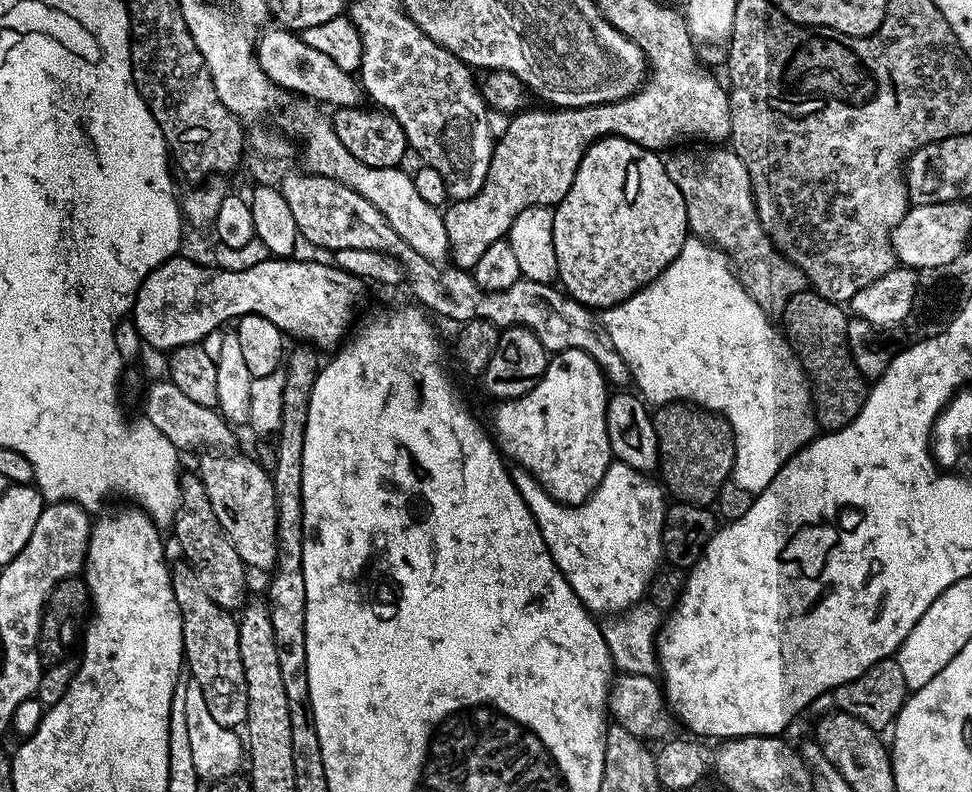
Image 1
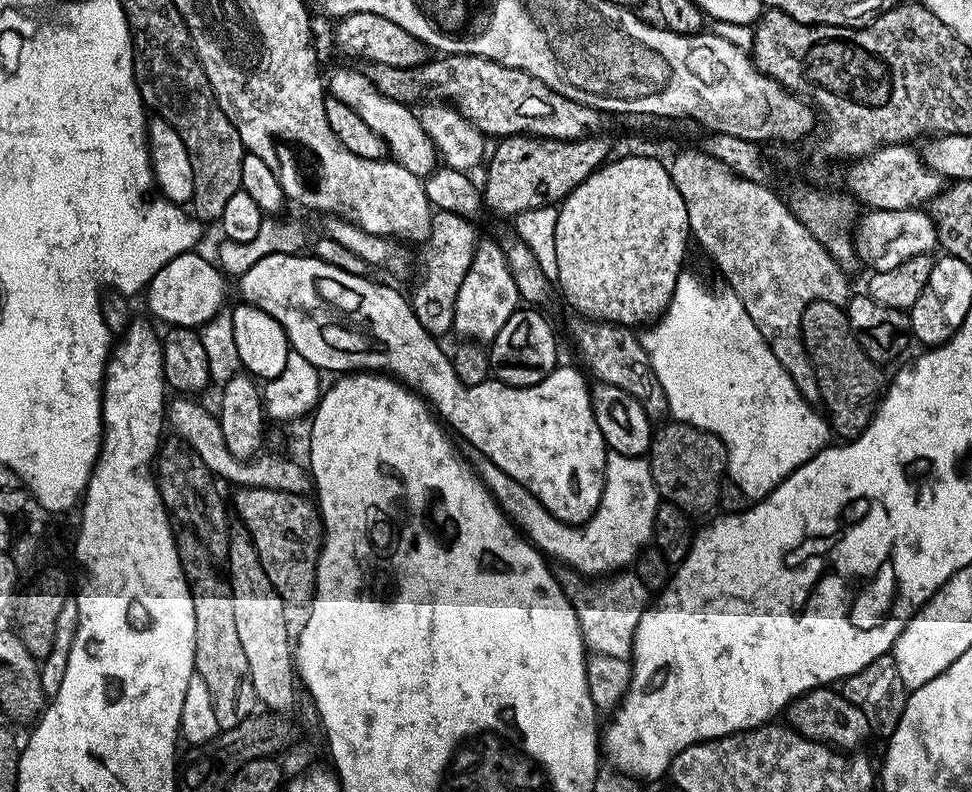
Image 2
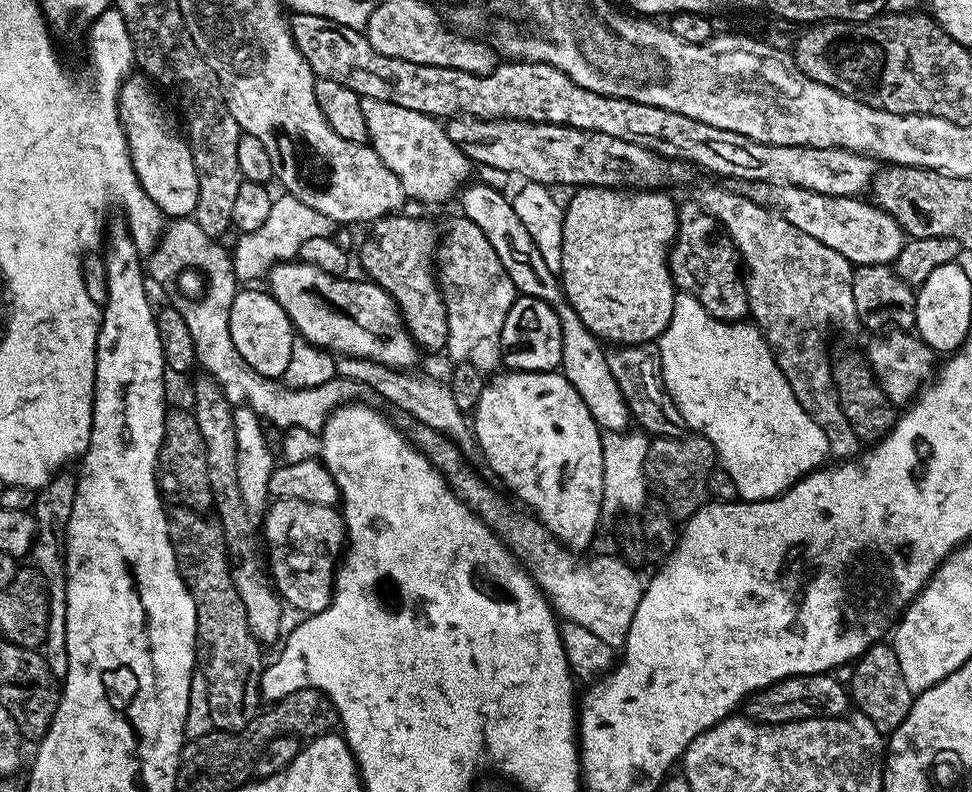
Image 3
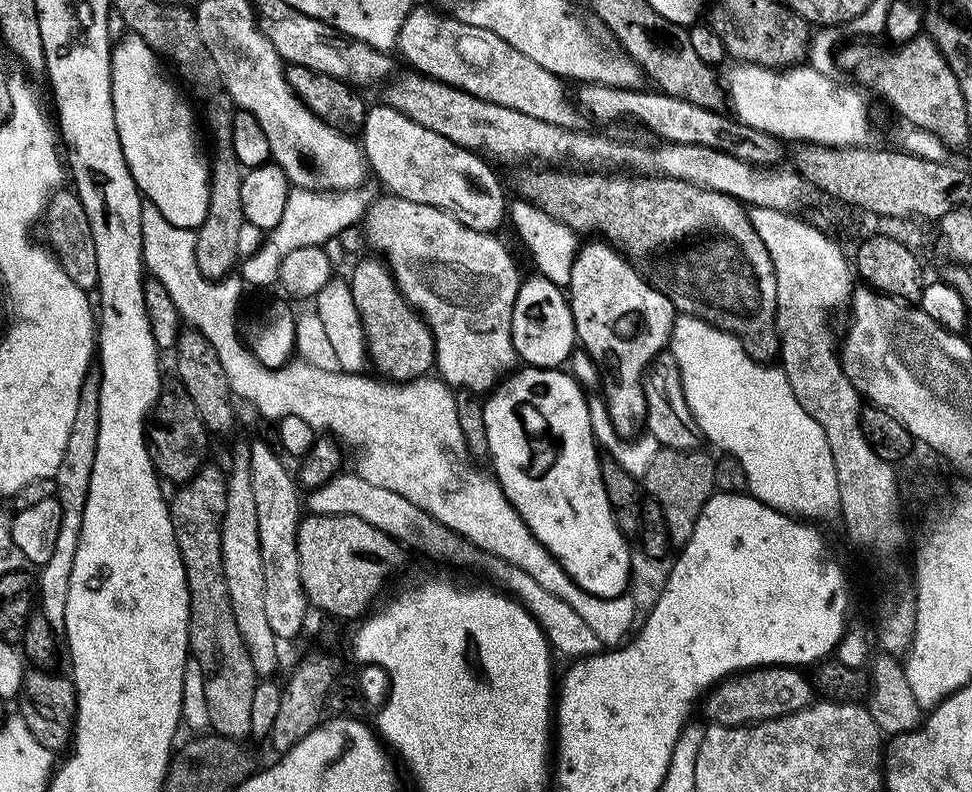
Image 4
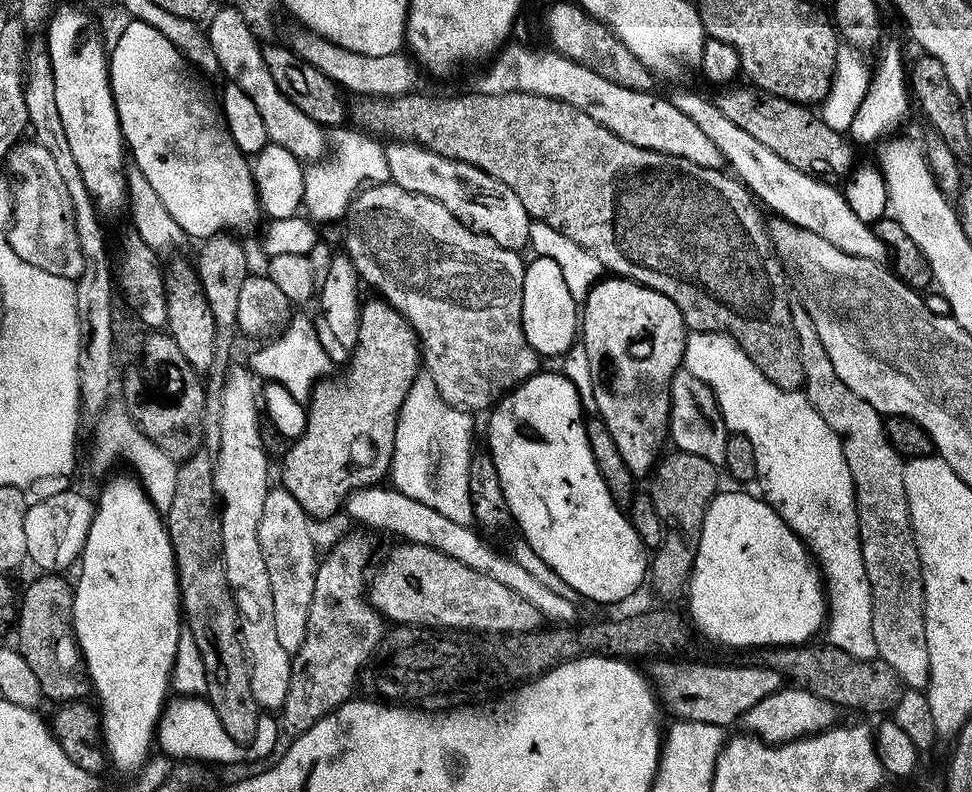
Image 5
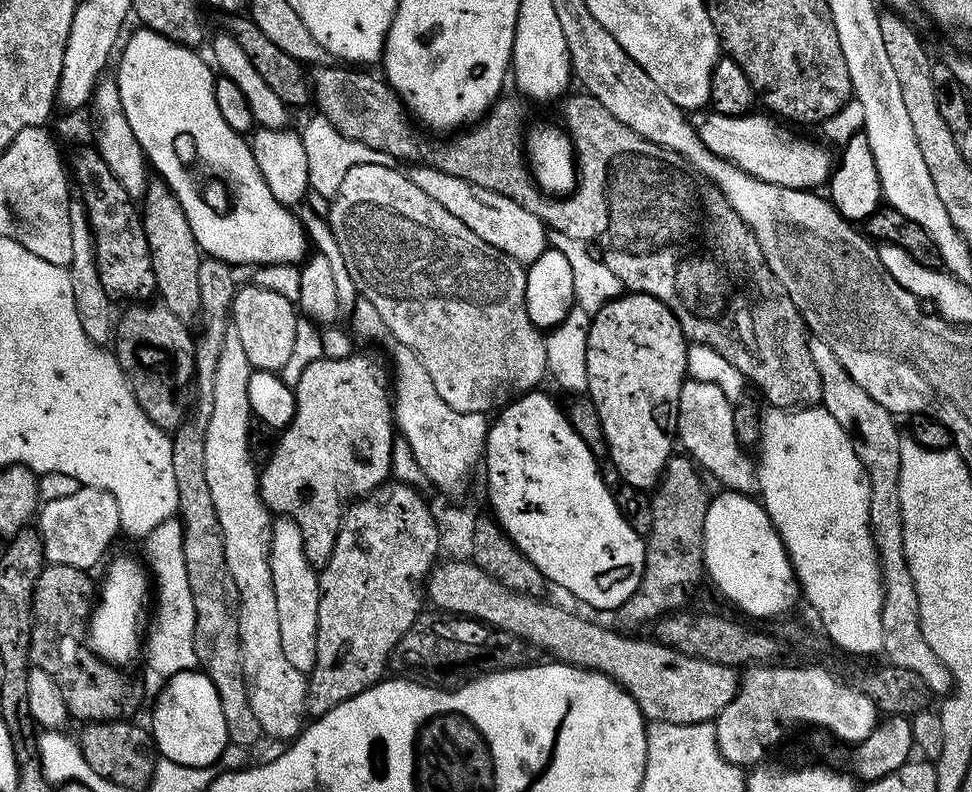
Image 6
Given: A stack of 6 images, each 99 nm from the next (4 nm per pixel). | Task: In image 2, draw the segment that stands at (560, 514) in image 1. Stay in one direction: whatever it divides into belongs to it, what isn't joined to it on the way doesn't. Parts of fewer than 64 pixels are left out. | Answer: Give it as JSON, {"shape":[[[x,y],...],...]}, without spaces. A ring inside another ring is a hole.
{"shape":[[[469,447],[467,451],[466,459],[475,470],[476,475],[480,477],[480,481],[488,487],[490,494],[496,499],[497,504],[509,520],[544,553],[545,557],[557,556],[569,569],[588,578],[600,578],[605,574],[616,574],[627,569],[636,557],[649,547],[654,530],[654,514],[662,503],[662,497],[656,489],[656,483],[652,477],[652,465],[644,456],[627,456],[609,451],[604,467],[602,498],[585,519],[589,519],[585,524],[567,524],[569,522],[567,519],[548,512],[546,506],[542,506],[542,502],[538,502],[538,498],[534,494],[530,494],[530,490],[526,490],[526,486],[522,486],[522,482],[514,482],[514,478],[510,478],[510,474],[506,474],[506,470],[499,468],[486,454],[482,454],[474,447]]]}

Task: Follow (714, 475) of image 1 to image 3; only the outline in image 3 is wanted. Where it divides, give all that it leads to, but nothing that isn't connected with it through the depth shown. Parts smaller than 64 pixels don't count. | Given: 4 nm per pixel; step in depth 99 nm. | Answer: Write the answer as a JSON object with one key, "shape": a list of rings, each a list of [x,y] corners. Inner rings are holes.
{"shape":[[[681,434],[678,436],[657,436],[648,445],[644,472],[649,485],[658,491],[659,499],[666,502],[672,515],[677,518],[693,516],[696,511],[709,503],[710,485],[718,457],[714,446],[705,436]]]}

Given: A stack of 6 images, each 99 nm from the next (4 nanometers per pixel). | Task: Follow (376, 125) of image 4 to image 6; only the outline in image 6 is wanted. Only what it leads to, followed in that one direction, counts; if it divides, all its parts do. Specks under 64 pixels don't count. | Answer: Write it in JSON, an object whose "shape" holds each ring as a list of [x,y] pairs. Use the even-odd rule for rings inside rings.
{"shape":[[[418,164],[411,168],[414,169],[409,169],[408,175],[423,193],[429,194],[439,205],[445,206],[450,214],[454,214],[454,218],[458,218],[458,222],[470,226],[470,230],[474,230],[474,234],[478,234],[482,242],[490,242],[490,246],[502,250],[502,254],[529,266],[549,247],[549,229],[534,214],[530,214],[530,210],[519,206],[513,199],[465,179],[446,175],[444,171],[428,165]]]}

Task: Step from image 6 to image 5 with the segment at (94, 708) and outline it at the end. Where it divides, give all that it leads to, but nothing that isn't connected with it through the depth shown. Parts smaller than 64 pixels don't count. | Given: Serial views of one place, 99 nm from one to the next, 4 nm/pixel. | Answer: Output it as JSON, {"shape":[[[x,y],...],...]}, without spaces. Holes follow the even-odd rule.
{"shape":[[[40,574],[37,580],[28,584],[28,589],[23,589],[18,600],[18,615],[14,625],[15,647],[26,658],[26,666],[34,670],[34,678],[38,678],[41,693],[55,702],[83,701],[90,692],[88,670],[84,667],[84,655],[80,653],[80,644],[76,641],[76,631],[72,629],[72,594],[73,585],[68,584],[63,575]]]}

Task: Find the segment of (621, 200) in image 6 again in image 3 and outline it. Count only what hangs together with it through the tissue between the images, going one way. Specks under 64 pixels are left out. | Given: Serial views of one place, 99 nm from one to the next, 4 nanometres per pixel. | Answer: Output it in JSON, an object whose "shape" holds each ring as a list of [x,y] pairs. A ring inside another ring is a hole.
{"shape":[[[693,206],[689,212],[680,212],[680,229],[676,232],[676,242],[668,254],[668,269],[672,272],[672,282],[683,295],[692,296],[716,320],[740,322],[749,315],[748,289],[742,275],[742,261],[731,240],[717,234],[718,221],[699,206]]]}

